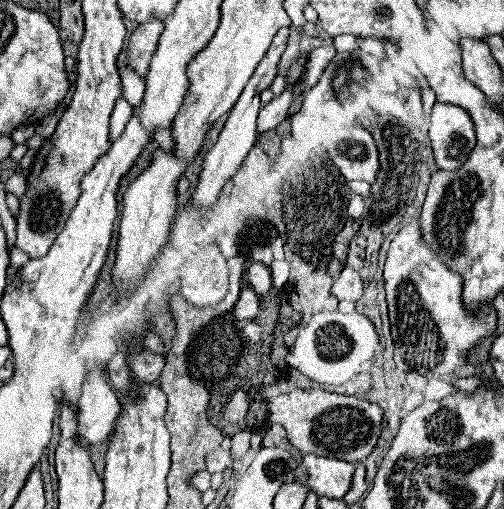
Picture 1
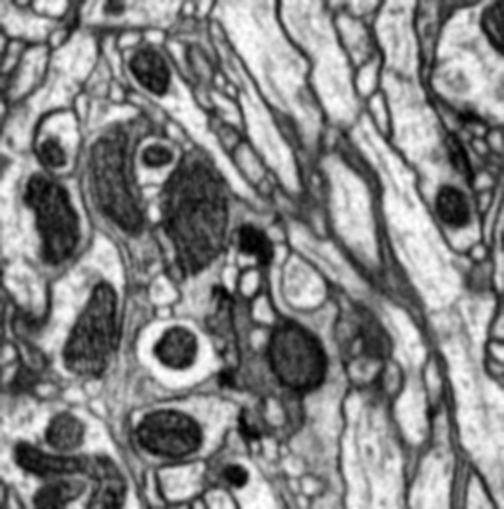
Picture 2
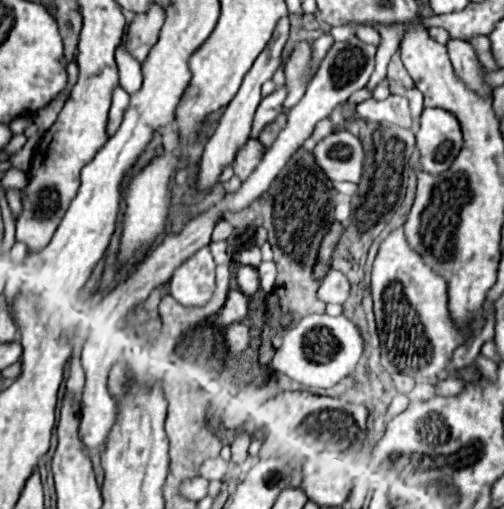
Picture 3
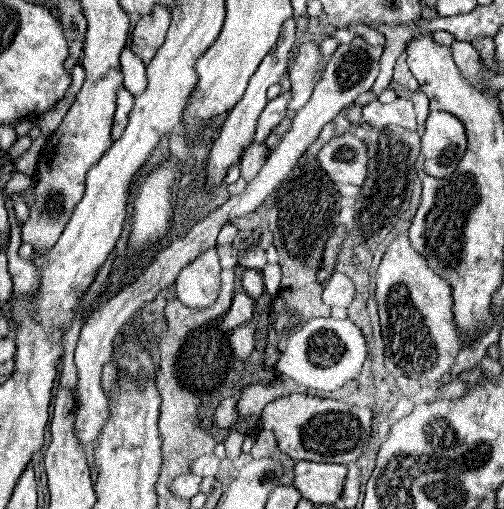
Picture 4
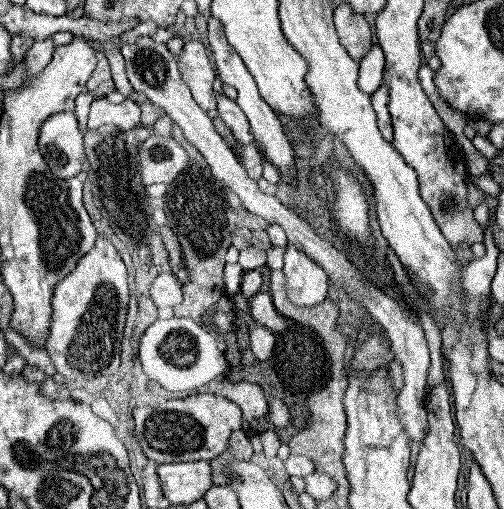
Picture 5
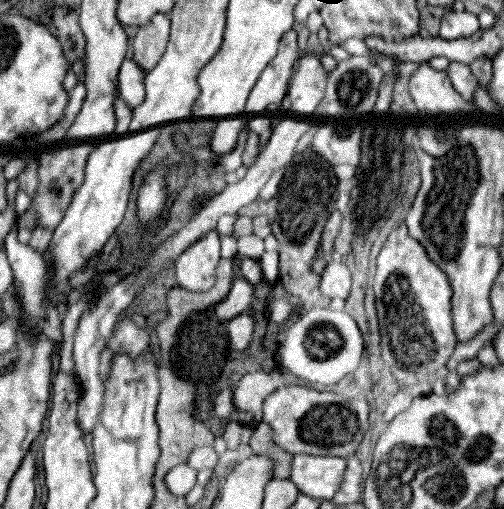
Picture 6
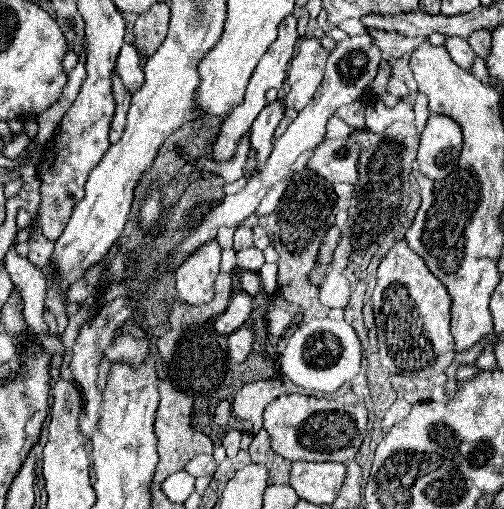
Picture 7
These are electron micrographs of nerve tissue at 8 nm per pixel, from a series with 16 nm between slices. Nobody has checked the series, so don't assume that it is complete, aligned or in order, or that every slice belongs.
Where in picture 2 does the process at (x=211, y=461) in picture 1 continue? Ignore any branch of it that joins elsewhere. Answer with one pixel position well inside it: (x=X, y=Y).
(x=294, y=467)

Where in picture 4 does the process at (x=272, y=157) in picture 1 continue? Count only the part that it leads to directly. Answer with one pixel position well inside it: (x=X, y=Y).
(x=275, y=138)

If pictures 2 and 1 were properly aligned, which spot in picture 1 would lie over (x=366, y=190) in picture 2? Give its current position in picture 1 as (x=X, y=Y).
(x=131, y=195)

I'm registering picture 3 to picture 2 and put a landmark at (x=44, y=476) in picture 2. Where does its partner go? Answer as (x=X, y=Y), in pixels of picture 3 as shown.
(x=453, y=474)

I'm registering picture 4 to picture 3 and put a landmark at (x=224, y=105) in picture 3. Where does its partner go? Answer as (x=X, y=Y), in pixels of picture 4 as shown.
(x=230, y=108)

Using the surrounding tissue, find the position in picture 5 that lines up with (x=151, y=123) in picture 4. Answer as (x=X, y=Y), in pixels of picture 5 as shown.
(x=352, y=123)

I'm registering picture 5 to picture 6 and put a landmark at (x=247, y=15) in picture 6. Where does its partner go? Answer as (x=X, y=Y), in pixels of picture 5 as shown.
(x=256, y=4)

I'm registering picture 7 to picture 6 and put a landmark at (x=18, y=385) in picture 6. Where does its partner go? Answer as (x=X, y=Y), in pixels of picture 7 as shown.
(x=18, y=394)

